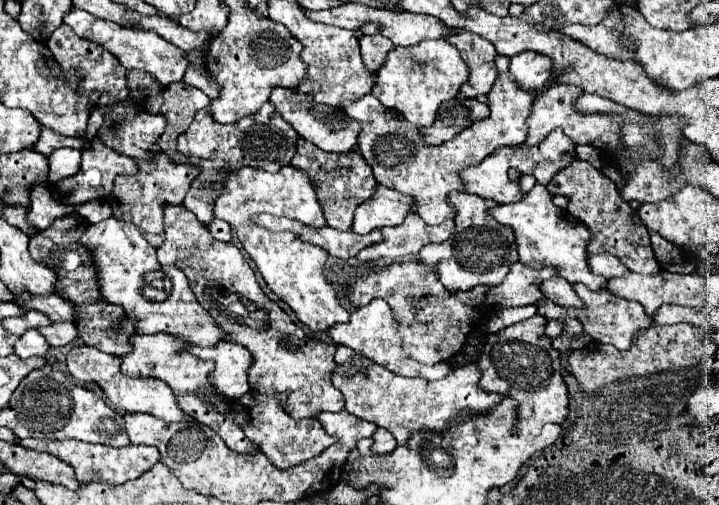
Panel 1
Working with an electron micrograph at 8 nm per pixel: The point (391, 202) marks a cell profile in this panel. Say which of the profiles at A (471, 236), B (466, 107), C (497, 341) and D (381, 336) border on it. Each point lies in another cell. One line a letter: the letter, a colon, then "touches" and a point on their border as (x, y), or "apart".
A: apart
B: apart
C: apart
D: apart

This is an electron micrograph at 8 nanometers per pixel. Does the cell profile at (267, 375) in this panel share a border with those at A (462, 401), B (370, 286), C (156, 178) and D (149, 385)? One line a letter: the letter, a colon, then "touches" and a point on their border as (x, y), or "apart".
A: touches (336, 388)
B: apart
C: touches (163, 221)
D: apart

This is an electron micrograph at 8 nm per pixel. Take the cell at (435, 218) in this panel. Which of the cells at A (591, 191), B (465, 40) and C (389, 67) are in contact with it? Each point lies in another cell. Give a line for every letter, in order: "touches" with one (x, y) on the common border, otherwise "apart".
A: apart
B: touches (496, 75)
C: touches (395, 110)

